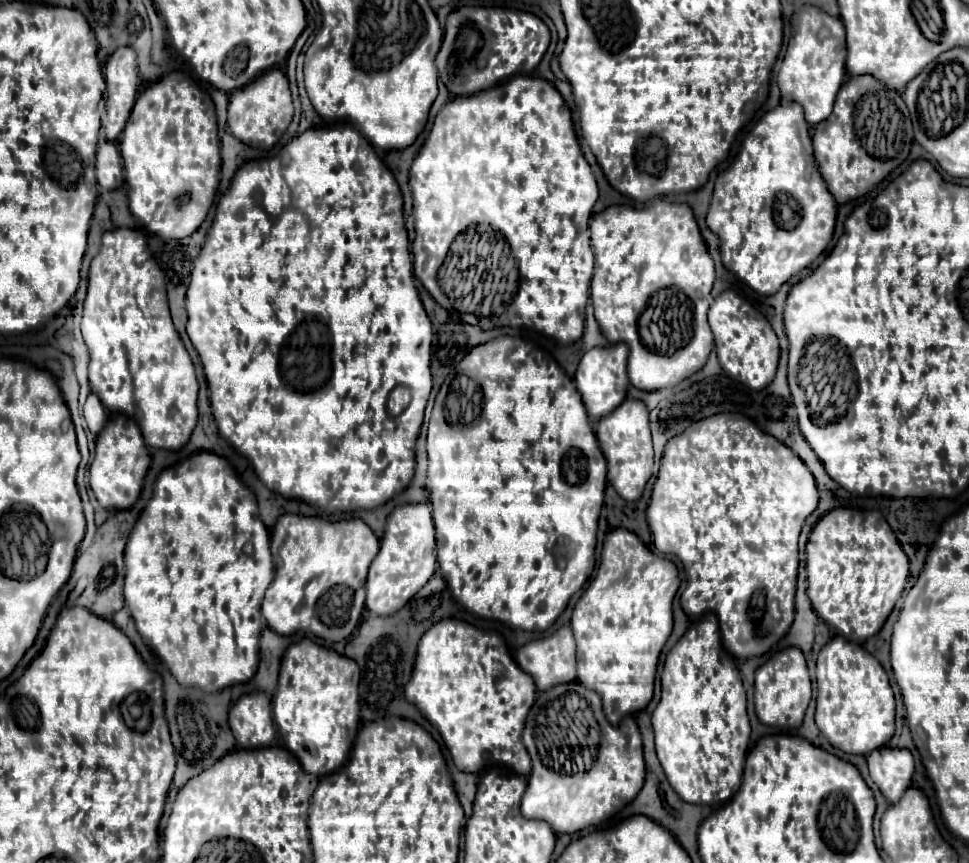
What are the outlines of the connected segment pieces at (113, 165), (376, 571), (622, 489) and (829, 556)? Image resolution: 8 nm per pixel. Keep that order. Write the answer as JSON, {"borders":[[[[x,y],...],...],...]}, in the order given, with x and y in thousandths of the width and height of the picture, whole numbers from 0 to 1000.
{"borders":[[[[104,165],[100,169],[98,202],[106,220],[119,220],[127,216],[127,188],[117,165]]],[[[416,584],[410,586],[397,610],[397,621],[393,623],[393,637],[387,644],[381,667],[379,667],[379,693],[377,693],[377,705],[381,705],[389,714],[404,714],[432,681],[441,677],[441,672],[449,665],[449,612],[447,612],[447,600],[445,600],[445,586],[443,584]]],[[[647,461],[635,477],[618,487],[616,510],[626,531],[626,556],[643,579],[655,582],[664,575],[666,561],[674,549],[674,514],[670,501],[670,475],[662,463]]],[[[862,589],[839,612],[833,628],[833,688],[849,721],[878,744],[903,737],[938,670],[938,649],[920,610],[907,596]]]]}

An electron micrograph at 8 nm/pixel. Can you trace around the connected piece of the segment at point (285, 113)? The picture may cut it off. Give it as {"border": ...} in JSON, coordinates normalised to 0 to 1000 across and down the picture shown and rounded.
{"border":[[[278,81],[261,93],[257,100],[247,102],[238,109],[236,118],[236,151],[238,155],[255,169],[278,174],[292,158],[302,139],[302,116],[294,86],[290,81]]]}

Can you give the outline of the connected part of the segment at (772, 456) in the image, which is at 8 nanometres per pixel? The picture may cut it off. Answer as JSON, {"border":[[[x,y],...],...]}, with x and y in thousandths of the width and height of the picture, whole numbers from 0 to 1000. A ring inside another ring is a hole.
{"border":[[[738,480],[734,484],[725,484],[717,491],[713,491],[705,503],[692,508],[686,517],[684,524],[684,533],[682,533],[682,542],[680,542],[680,552],[676,556],[674,563],[674,572],[672,572],[672,582],[668,589],[668,605],[674,619],[674,628],[678,633],[680,640],[684,642],[697,642],[709,660],[709,681],[703,688],[703,702],[707,707],[709,714],[721,714],[730,707],[740,711],[742,725],[744,725],[744,737],[746,737],[746,751],[750,756],[754,756],[754,760],[759,760],[761,765],[773,765],[777,760],[787,760],[789,756],[794,756],[814,730],[816,721],[819,718],[820,686],[822,677],[822,663],[825,656],[824,626],[829,612],[831,600],[843,589],[845,584],[845,570],[843,570],[843,561],[841,554],[837,552],[837,547],[833,545],[831,535],[827,531],[822,531],[818,526],[816,519],[812,519],[810,514],[806,514],[804,510],[800,510],[798,505],[789,503],[787,498],[781,498],[781,494],[769,484],[767,480]],[[802,695],[808,709],[806,718],[798,718],[792,709],[792,702]]]}

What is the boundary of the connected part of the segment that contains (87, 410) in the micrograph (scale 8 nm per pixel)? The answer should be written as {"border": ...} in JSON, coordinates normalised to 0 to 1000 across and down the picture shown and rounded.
{"border":[[[92,457],[90,466],[86,470],[86,482],[90,487],[90,494],[92,494],[94,503],[102,503],[102,498],[106,496],[108,487],[110,487],[110,480],[108,480],[108,473],[104,470],[104,466],[98,457]]]}

